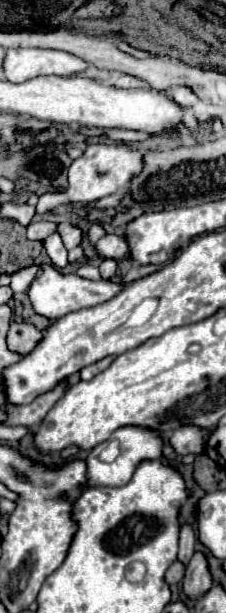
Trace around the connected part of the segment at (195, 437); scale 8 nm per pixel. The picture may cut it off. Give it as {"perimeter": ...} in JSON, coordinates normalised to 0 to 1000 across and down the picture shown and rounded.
{"perimeter":[[[810,693],[783,697],[757,710],[757,726],[774,729],[774,736],[792,742],[836,742],[836,739],[898,739],[907,736],[907,723],[916,723],[916,700],[863,697],[863,693]]]}

